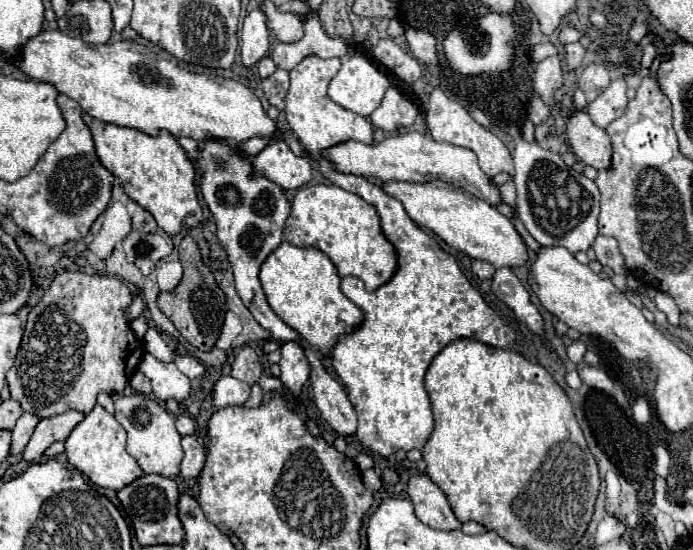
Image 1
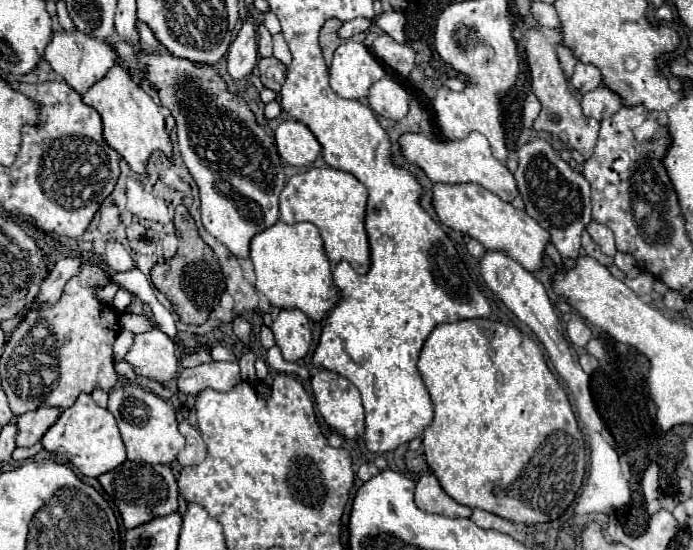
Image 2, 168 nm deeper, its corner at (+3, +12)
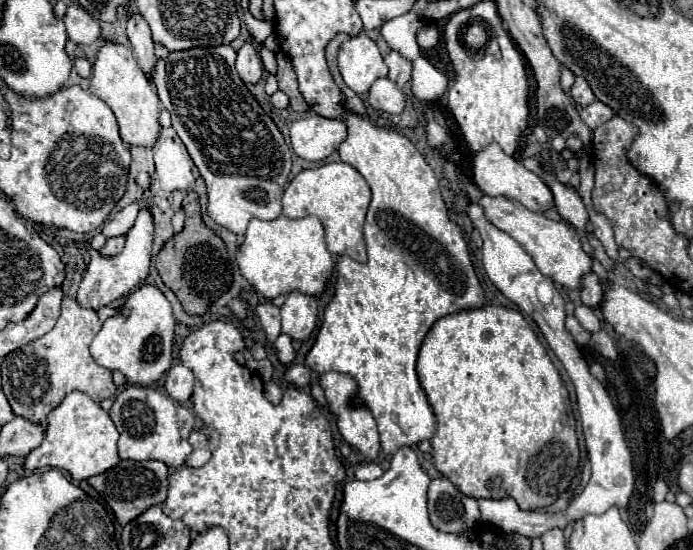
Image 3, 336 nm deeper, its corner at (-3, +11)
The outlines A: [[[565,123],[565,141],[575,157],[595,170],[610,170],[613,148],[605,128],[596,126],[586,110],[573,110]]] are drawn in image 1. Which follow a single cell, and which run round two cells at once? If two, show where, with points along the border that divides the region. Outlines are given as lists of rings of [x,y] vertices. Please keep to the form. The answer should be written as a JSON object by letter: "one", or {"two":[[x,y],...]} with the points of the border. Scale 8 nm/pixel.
{"A":"one"}

